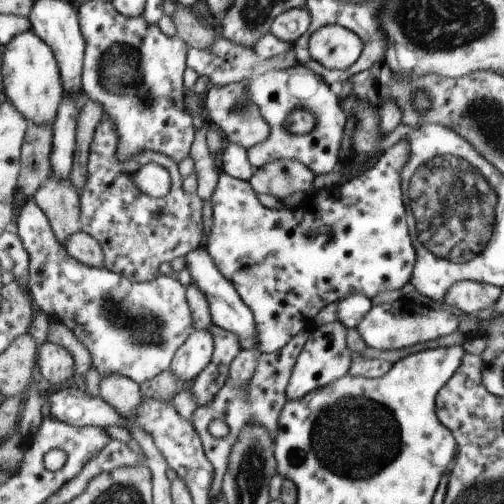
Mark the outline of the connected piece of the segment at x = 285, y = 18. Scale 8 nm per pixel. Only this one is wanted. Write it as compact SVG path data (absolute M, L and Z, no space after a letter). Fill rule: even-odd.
M293 8L275 16L275 20L271 22L271 34L277 40L295 44L297 38L301 38L307 32L309 24L311 24L311 18L307 8Z

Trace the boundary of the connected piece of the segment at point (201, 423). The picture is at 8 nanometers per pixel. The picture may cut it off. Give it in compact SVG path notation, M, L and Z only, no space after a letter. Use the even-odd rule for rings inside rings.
M303 330L297 336L293 336L281 350L277 350L273 354L257 354L257 366L255 366L255 372L253 372L249 382L233 384L233 380L227 378L223 388L215 394L215 398L209 404L195 408L191 424L193 424L193 430L197 432L197 436L201 438L205 458L213 466L213 482L209 486L209 502L219 498L223 474L225 474L227 464L229 464L229 454L231 454L233 444L239 438L239 432L243 428L257 426L257 428L265 428L269 434L277 434L277 420L279 420L279 414L281 414L283 406L287 404L285 388L287 388L287 382L291 378L291 372L293 372L293 366L297 362L297 356L301 354L303 344L307 342L307 338L309 338L309 332ZM213 418L219 418L219 420L223 420L227 424L227 428L229 428L227 436L213 438L211 434L207 434L207 424Z

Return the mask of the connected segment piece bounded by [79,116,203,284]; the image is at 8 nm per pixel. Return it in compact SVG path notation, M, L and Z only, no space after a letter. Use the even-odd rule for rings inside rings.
M107 116L101 118L101 122L95 126L93 142L89 144L89 160L87 160L87 176L83 190L79 192L81 202L81 232L93 236L103 250L103 268L111 270L115 274L123 274L129 280L135 280L137 284L149 282L159 274L161 264L169 264L177 256L187 256L189 252L197 250L203 240L203 226L201 226L201 198L197 194L189 194L183 190L183 178L177 172L177 164L169 160L163 154L157 152L141 152L127 162L119 162L115 158L115 134L117 126ZM145 164L159 164L169 172L171 188L163 198L151 198L145 192L141 192L133 176L135 172Z

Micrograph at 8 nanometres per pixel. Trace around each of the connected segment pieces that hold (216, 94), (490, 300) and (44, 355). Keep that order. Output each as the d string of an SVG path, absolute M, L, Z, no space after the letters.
M247 80L227 84L227 86L209 86L209 90L205 94L205 100L203 100L203 106L205 106L207 118L211 120L211 124L217 126L219 132L223 132L227 142L235 142L235 144L243 146L243 150L249 150L249 148L253 148L255 144L263 142L269 136L269 126L261 118L253 100L249 98L249 94L245 90L245 84L247 84Z
M457 282L445 294L445 304L459 308L467 316L483 316L489 312L501 296L501 288L481 282Z
M43 342L41 350L39 350L39 358L41 360L37 360L37 368L39 368L41 376L45 378L45 384L49 386L49 392L53 388L61 386L61 382L65 382L67 378L71 378L73 360L63 346Z

